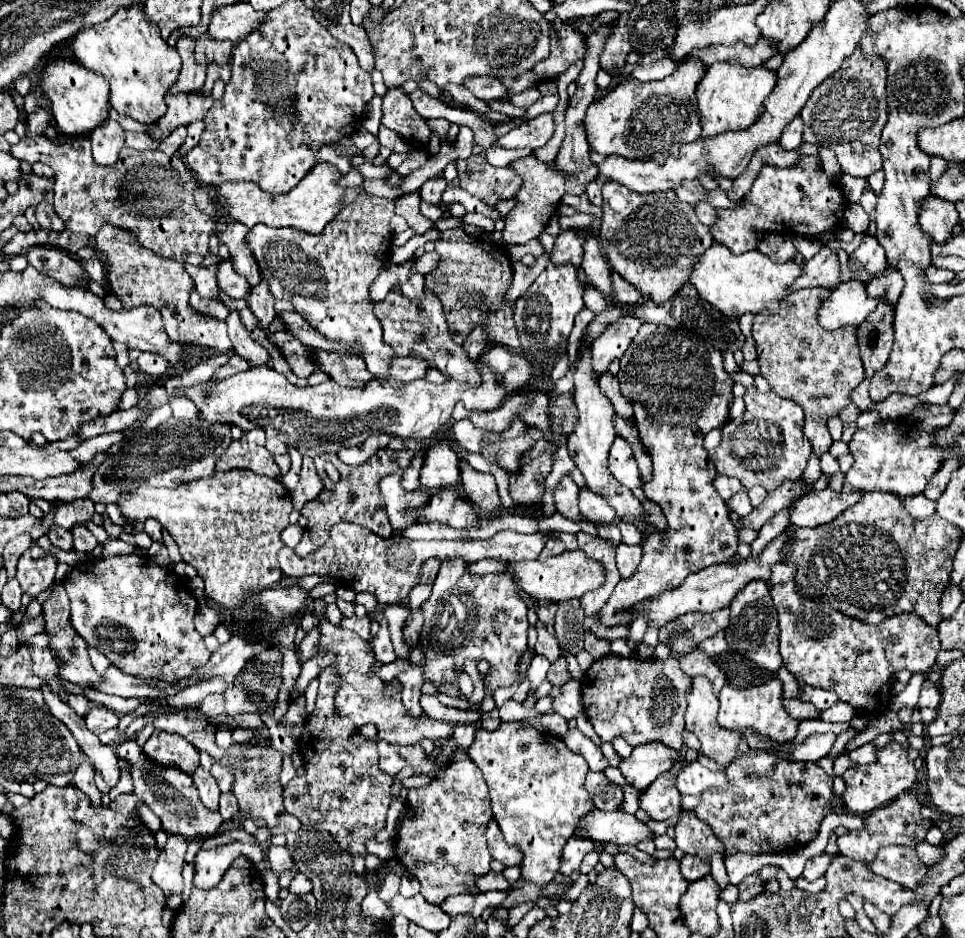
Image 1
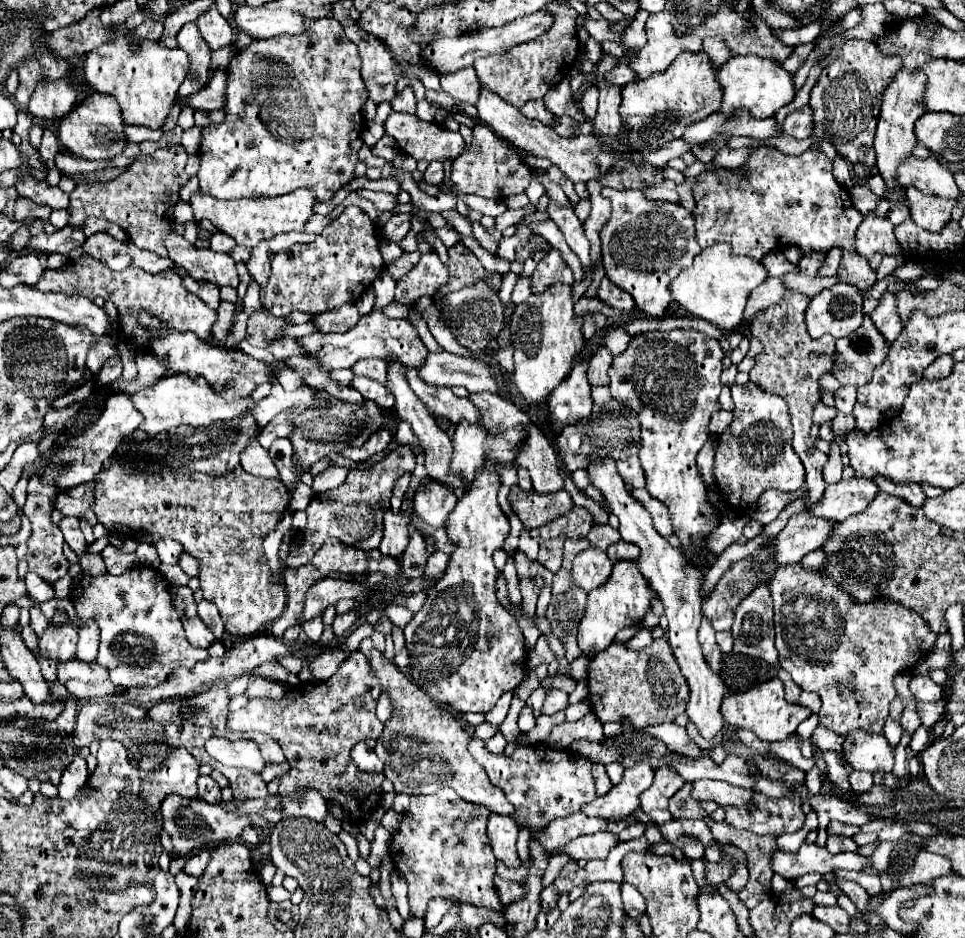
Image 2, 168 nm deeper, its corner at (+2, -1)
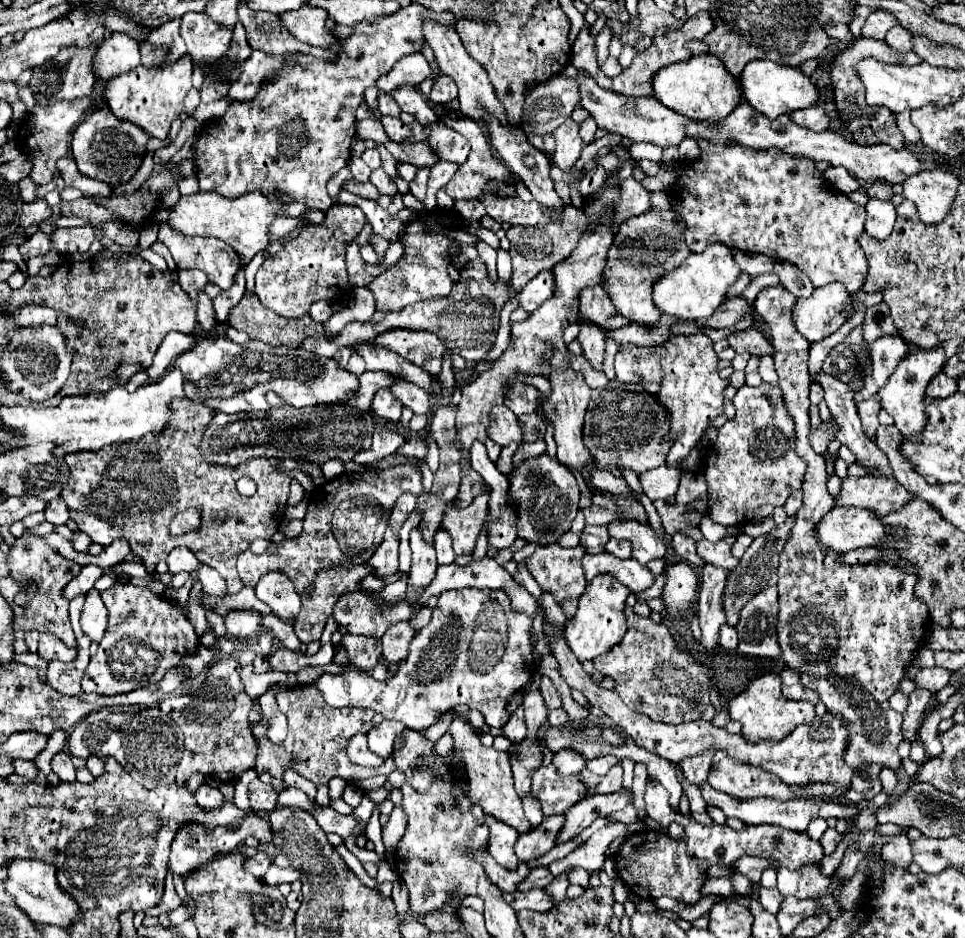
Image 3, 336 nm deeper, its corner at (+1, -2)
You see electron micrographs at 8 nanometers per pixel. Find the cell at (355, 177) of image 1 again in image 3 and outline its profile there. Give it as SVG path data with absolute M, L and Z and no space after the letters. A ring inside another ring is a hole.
M410 3L408 7L402 7L402 11L382 15L382 19L370 19L370 23L360 23L356 27L338 25L336 33L342 39L344 53L338 55L336 63L316 59L312 55L290 55L282 65L282 71L278 71L278 77L266 83L254 99L232 103L222 119L202 125L194 145L194 165L200 191L218 191L230 199L250 191L262 191L264 195L282 195L282 199L290 199L290 203L304 203L308 209L326 211L332 205L326 181L350 159L350 143L356 135L354 115L358 105L364 101L364 89L376 85L376 79L386 75L398 59L420 51L424 41L422 19L426 17L450 27L456 23L452 13L434 13L418 3Z

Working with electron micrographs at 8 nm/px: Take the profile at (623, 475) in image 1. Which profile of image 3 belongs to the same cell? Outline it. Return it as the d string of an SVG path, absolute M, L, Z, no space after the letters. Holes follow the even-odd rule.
M656 467L656 469L650 469L646 473L640 475L640 483L642 483L642 489L644 493L656 501L656 499L662 499L670 505L676 503L676 491L678 491L678 483L680 483L680 471L674 471L674 467Z

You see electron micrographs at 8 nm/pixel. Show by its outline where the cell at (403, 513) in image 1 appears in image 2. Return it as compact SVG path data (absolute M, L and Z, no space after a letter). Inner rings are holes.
M389 508L389 510L385 510L383 520L385 520L383 522L385 528L383 528L383 540L381 540L379 550L383 554L399 558L409 544L409 530L407 530L409 516L405 516L403 512L393 512Z

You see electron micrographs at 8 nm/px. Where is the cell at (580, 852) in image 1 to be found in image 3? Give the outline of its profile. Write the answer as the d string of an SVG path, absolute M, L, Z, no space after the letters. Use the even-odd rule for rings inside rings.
M538 867L538 869L532 869L532 871L528 873L528 877L526 877L522 883L516 885L516 889L518 889L518 891L528 891L528 889L534 889L534 887L544 889L550 881L552 881L550 871L544 869L544 867Z

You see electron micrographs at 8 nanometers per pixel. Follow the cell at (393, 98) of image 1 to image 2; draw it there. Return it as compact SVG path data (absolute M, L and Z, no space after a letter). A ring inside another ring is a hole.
M391 112L385 122L385 132L393 136L403 152L420 161L425 158L443 160L457 158L463 152L463 138L459 132L451 132L445 126L423 122L413 114Z

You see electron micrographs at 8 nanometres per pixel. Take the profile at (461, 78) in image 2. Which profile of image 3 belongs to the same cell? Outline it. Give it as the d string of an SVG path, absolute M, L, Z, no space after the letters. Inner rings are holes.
M440 75L440 77L434 79L434 87L432 87L430 95L428 95L430 103L440 105L440 103L448 103L448 101L452 101L456 97L458 97L458 87L448 75Z

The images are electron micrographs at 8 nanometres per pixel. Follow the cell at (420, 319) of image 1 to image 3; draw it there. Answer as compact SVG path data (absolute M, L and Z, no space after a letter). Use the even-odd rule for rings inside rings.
M494 405L490 409L490 431L488 437L498 445L508 445L512 441L522 443L522 431L518 427L516 415L506 405Z

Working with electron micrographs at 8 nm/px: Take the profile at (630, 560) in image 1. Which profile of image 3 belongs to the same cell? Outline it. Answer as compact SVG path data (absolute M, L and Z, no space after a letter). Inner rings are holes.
M610 539L606 543L606 553L614 555L614 557L620 557L620 559L628 559L632 557L632 547L628 541L620 541L620 539Z

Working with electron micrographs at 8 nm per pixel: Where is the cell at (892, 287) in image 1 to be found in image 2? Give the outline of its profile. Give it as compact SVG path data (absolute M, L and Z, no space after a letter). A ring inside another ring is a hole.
M883 292L879 298L877 308L871 312L871 320L877 326L877 330L887 338L887 342L891 344L899 332L903 330L901 326L901 318L897 314L897 302L895 302L895 292Z

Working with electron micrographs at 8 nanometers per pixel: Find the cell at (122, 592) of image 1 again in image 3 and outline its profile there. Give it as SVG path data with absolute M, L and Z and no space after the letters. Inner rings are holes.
M116 583L100 595L110 613L110 623L96 655L86 667L82 679L84 693L118 695L154 685L180 661L186 651L192 651L198 645L198 637L184 609L174 607L170 601L154 595L150 589L140 589L132 583Z

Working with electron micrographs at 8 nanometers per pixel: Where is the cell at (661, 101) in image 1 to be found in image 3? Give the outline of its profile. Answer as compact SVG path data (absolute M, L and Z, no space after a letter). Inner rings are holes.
M708 53L694 55L686 63L674 63L662 67L654 77L654 97L672 111L694 121L722 121L742 101L742 89L734 75L730 75L724 63Z

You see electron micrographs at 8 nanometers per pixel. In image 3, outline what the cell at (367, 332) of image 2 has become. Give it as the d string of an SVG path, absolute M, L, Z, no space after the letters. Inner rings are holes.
M390 329L372 339L374 345L388 347L402 355L406 361L424 369L430 375L438 375L442 369L442 357L446 345L434 335L434 331L410 331L410 329Z

